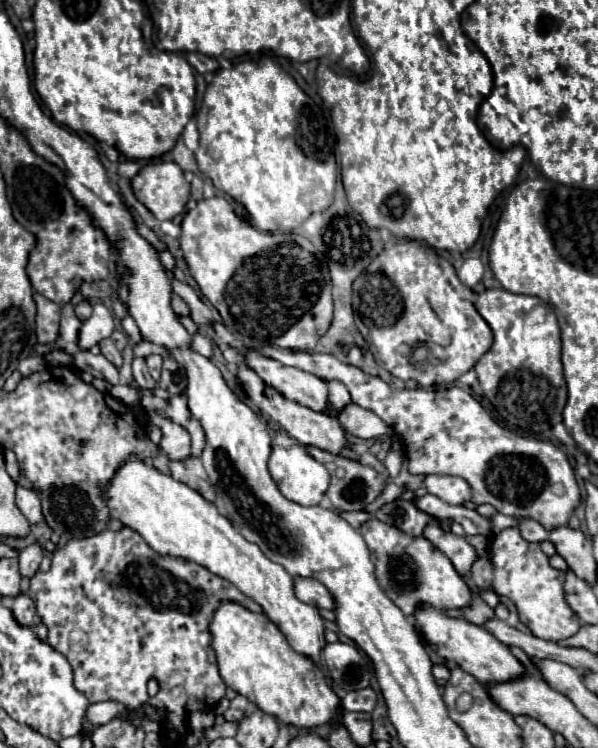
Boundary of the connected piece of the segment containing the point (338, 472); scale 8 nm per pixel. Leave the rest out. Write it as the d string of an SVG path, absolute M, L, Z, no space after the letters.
M304 446L304 450L328 468L330 486L326 490L326 496L330 498L334 510L338 510L338 512L362 510L370 502L374 502L378 498L378 494L384 490L384 476L378 474L376 470L372 470L370 466L364 466L358 460L350 460L350 458L344 458L344 456L334 456L334 454L330 454L326 450L320 450L316 446Z

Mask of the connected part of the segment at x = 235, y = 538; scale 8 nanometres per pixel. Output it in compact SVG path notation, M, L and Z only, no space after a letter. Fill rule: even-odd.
M130 458L118 470L114 480L106 488L106 498L108 498L112 518L116 518L124 526L136 530L158 554L192 560L192 562L208 568L210 572L226 578L228 582L232 582L242 594L246 594L248 598L252 598L254 602L258 602L262 606L264 614L282 630L282 634L288 638L290 646L296 652L306 654L306 656L310 656L312 660L318 662L318 654L320 654L322 646L326 644L326 640L324 640L324 622L322 622L322 616L320 616L318 608L300 602L294 594L294 578L280 564L268 560L260 552L258 546L254 546L252 542L246 542L246 538L242 538L242 534L238 534L238 530L234 530L234 526L230 526L230 520L224 518L212 502L204 500L196 490L188 488L186 484L174 480L172 476L166 476L166 474L158 472L154 466L144 464L136 458Z

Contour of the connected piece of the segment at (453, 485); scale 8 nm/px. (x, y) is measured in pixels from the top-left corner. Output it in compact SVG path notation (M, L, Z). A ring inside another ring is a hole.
M426 476L424 478L424 486L430 494L438 496L440 500L448 502L448 504L464 504L472 498L470 494L470 486L464 478L454 478L454 476Z

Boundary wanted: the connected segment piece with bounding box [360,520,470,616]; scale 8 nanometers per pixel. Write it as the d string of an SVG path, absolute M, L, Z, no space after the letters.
M368 520L360 528L360 534L372 552L374 564L378 566L376 580L380 588L406 616L412 616L420 604L434 606L436 610L460 610L470 606L470 588L466 586L464 578L454 570L452 562L426 538L406 536L400 530L394 530L394 526L386 526L378 520Z

